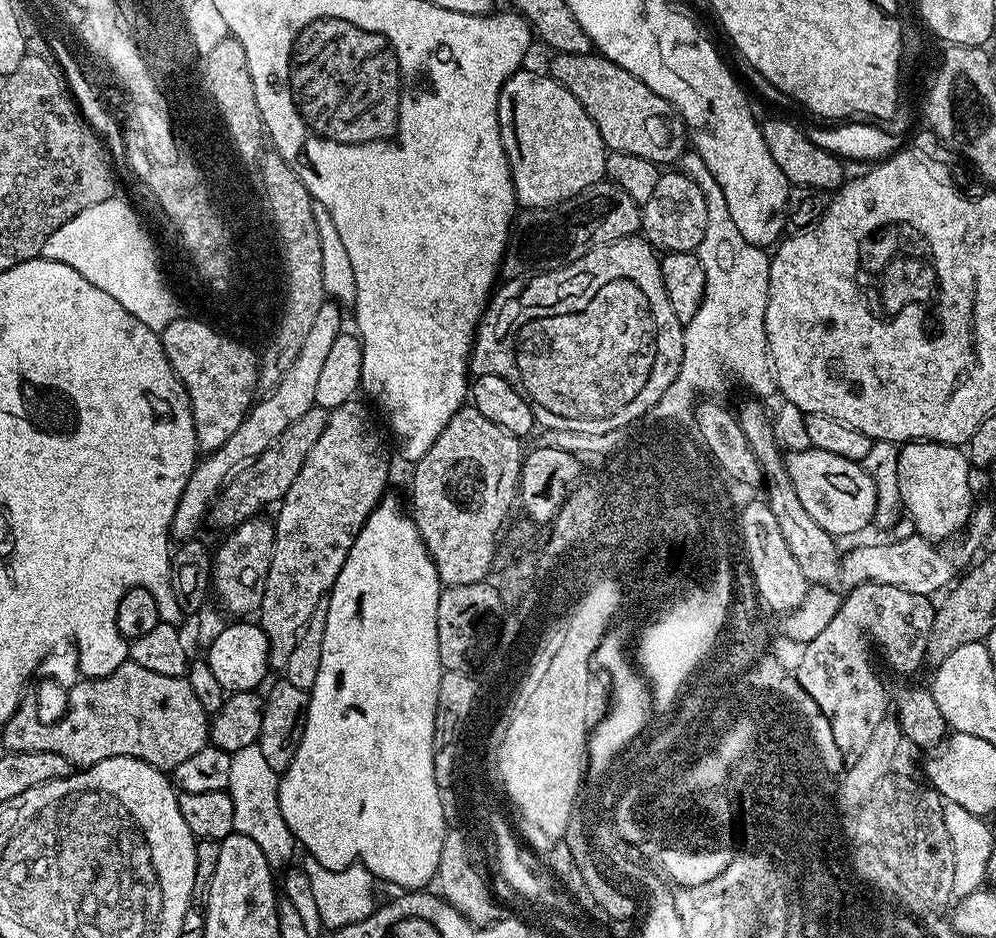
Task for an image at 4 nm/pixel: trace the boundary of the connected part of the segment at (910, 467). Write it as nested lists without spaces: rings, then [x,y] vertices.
[[[914,440],[905,443],[898,454],[898,494],[906,516],[912,519],[915,535],[933,542],[948,542],[951,536],[959,537],[967,529],[974,511],[972,504],[973,465],[967,451],[955,444],[939,444],[933,440]]]

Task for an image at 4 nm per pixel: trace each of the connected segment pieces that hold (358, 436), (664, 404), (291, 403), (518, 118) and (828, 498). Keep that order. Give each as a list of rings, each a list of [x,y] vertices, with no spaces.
[[[356,398],[347,400],[342,406],[329,411],[326,430],[322,430],[322,438],[318,438],[318,442],[314,442],[314,450],[310,450],[310,454],[306,454],[306,462],[302,462],[302,470],[298,470],[298,478],[294,478],[294,486],[290,486],[290,490],[286,490],[284,499],[278,505],[280,513],[274,516],[274,527],[276,529],[274,554],[270,562],[270,574],[266,578],[266,590],[262,594],[262,602],[258,609],[258,623],[268,639],[268,667],[272,670],[283,670],[286,666],[286,661],[290,659],[290,653],[294,651],[294,646],[298,646],[298,638],[303,634],[304,627],[310,622],[310,614],[314,614],[314,606],[318,606],[318,602],[325,599],[328,593],[332,591],[334,582],[354,546],[356,535],[360,533],[361,526],[364,525],[366,518],[375,510],[376,505],[384,499],[389,491],[388,448],[384,445],[384,436],[380,433],[380,428],[376,425],[375,418],[368,413],[367,406],[369,407],[369,405],[367,403],[364,403],[365,405],[359,404],[358,401],[359,399]]]
[[[694,150],[685,151],[684,155],[678,161],[679,171],[686,173],[695,184],[702,190],[702,198],[706,198],[706,214],[708,221],[706,222],[706,234],[702,238],[698,249],[698,255],[702,262],[702,270],[706,270],[706,294],[702,306],[698,310],[698,314],[694,314],[694,318],[690,318],[690,322],[684,325],[684,349],[682,350],[682,362],[680,363],[680,372],[676,375],[676,381],[666,390],[666,394],[662,394],[662,398],[657,402],[654,409],[655,415],[661,420],[676,422],[679,416],[684,416],[693,411],[694,405],[697,403],[698,395],[696,392],[704,392],[700,394],[720,394],[724,388],[724,383],[733,376],[740,384],[745,384],[749,388],[751,395],[756,398],[765,398],[771,392],[777,391],[776,375],[772,373],[772,359],[768,357],[768,343],[766,342],[766,302],[768,301],[768,287],[770,286],[770,266],[768,265],[770,256],[767,251],[758,246],[754,246],[750,242],[746,242],[746,238],[742,238],[742,234],[738,234],[738,226],[734,226],[734,218],[730,218],[730,210],[726,210],[726,198],[722,195],[722,186],[718,186],[718,182],[714,182],[714,174],[710,174],[710,170],[706,166],[706,162],[702,162],[702,158]]]
[[[335,302],[324,303],[322,310],[318,310],[318,318],[314,318],[312,329],[304,341],[302,350],[298,353],[298,358],[294,358],[290,370],[282,374],[282,382],[278,382],[274,391],[261,395],[253,403],[242,426],[238,426],[238,430],[234,430],[234,434],[230,434],[230,438],[226,438],[226,442],[222,442],[222,446],[216,452],[207,453],[197,463],[186,482],[186,490],[182,490],[178,498],[178,510],[174,510],[170,529],[173,541],[183,542],[193,539],[199,533],[196,531],[202,526],[205,527],[208,510],[214,498],[228,483],[233,473],[262,455],[276,441],[278,434],[282,434],[282,430],[294,426],[294,422],[298,422],[298,418],[302,418],[306,410],[316,407],[314,394],[322,365],[330,355],[331,348],[334,347],[334,340],[340,336],[342,331],[340,312],[342,312],[341,305]]]
[[[521,70],[504,83],[498,102],[498,122],[502,134],[502,146],[506,150],[506,158],[510,162],[512,181],[516,191],[516,202],[521,209],[539,210],[555,208],[557,204],[573,200],[582,190],[592,184],[600,183],[605,175],[604,162],[606,149],[602,142],[602,134],[598,134],[598,126],[582,110],[582,102],[566,90],[551,75],[540,72]]]
[[[811,447],[801,452],[788,452],[786,465],[790,482],[794,482],[798,498],[802,498],[802,506],[810,513],[810,518],[814,518],[814,522],[832,537],[852,536],[873,523],[876,491],[863,463],[838,458],[838,454],[826,454],[826,450]]]

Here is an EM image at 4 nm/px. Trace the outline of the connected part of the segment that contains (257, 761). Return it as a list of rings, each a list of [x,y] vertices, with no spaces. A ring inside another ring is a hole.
[[[259,743],[244,746],[232,753],[229,783],[226,791],[231,794],[234,804],[235,832],[254,840],[266,855],[266,860],[274,870],[286,865],[292,858],[296,843],[292,831],[286,826],[278,800],[280,790],[279,773],[267,765]]]

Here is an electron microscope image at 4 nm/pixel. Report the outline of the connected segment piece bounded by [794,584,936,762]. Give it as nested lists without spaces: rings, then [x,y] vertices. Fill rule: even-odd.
[[[857,584],[847,589],[848,597],[845,595],[840,602],[840,608],[834,614],[834,618],[830,618],[830,622],[826,626],[826,630],[822,630],[822,634],[818,634],[818,638],[814,638],[809,644],[803,645],[800,661],[794,667],[794,675],[796,680],[801,684],[802,689],[813,698],[818,704],[818,708],[822,710],[822,714],[826,716],[827,722],[830,724],[831,733],[838,744],[838,748],[844,755],[845,761],[851,762],[858,758],[858,754],[862,754],[862,750],[866,750],[866,745],[870,743],[870,737],[874,735],[874,729],[878,726],[878,722],[882,722],[885,716],[889,715],[890,704],[888,708],[888,692],[884,689],[884,684],[880,681],[880,676],[876,673],[876,668],[872,665],[872,656],[868,653],[868,640],[873,640],[880,647],[882,655],[888,659],[888,664],[896,672],[916,672],[920,668],[920,663],[925,663],[926,646],[930,642],[930,630],[934,622],[934,614],[936,608],[933,601],[929,597],[922,594],[910,594],[910,590],[902,590],[902,586],[886,586],[885,584]]]

